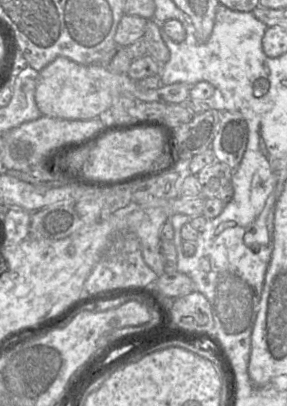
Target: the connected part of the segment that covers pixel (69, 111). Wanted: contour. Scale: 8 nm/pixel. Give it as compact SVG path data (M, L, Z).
M57 57L36 74L35 102L41 114L69 120L90 120L108 113L112 101L120 93L130 93L143 102L181 103L189 98L191 86L184 82L143 89L127 74L108 71L100 64L78 64L66 57Z

